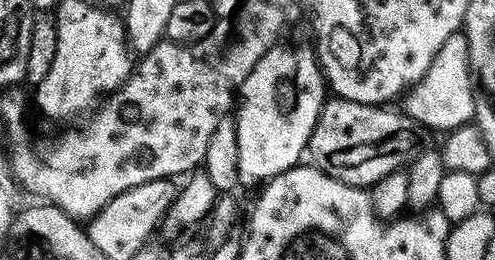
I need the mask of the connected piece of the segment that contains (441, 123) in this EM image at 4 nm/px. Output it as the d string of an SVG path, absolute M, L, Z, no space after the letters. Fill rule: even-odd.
M454 32L438 47L426 71L393 96L389 102L390 109L400 118L440 132L450 132L470 123L473 96L470 95L469 76L466 75L467 60L467 43L460 33Z

